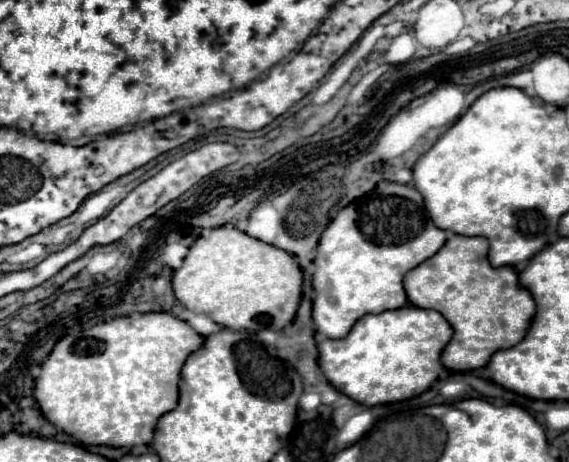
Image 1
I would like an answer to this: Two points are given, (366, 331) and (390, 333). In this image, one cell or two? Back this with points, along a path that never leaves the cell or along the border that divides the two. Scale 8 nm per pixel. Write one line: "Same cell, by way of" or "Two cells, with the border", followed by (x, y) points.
Same cell, by way of (380, 333)

